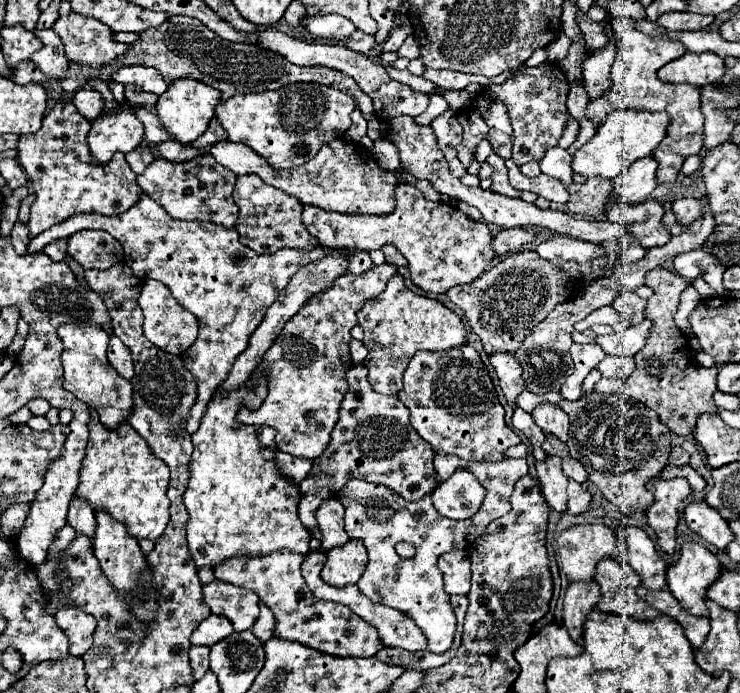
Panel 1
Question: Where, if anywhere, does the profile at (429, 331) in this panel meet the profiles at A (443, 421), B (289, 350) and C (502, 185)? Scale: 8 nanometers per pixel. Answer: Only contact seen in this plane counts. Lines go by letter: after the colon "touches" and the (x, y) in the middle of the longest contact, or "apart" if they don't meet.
A: touches (424, 350)
B: touches (372, 297)
C: apart

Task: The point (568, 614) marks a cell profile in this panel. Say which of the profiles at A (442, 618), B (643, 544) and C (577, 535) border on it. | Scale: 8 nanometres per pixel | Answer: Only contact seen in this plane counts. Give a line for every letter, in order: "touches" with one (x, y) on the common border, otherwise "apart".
A: apart
B: apart
C: touches (582, 579)

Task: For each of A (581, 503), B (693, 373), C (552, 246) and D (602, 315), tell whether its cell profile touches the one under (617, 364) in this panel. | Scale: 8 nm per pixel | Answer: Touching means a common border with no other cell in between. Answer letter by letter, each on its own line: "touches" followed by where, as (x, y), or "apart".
A: apart
B: touches (634, 367)
C: apart
D: apart

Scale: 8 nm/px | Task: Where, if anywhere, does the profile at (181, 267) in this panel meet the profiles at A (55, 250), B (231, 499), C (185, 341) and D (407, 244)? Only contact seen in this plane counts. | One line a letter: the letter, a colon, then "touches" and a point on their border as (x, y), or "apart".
A: touches (53, 241)
B: touches (205, 411)
C: touches (174, 297)
D: touches (326, 247)

